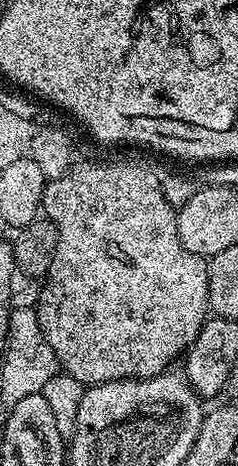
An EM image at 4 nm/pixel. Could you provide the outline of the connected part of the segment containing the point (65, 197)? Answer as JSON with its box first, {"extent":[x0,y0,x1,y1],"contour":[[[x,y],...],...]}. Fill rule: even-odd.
{"extent":[41,163,209,385],"contour":[[[81,163],[70,167],[69,172],[58,179],[48,180],[41,198],[43,215],[46,220],[59,227],[60,246],[56,250],[53,263],[52,278],[46,287],[41,306],[43,337],[47,337],[47,345],[55,353],[60,370],[84,385],[110,383],[120,379],[150,379],[170,370],[173,363],[188,352],[189,346],[199,337],[199,329],[204,325],[209,310],[209,265],[206,256],[196,255],[183,249],[183,241],[179,241],[177,228],[177,211],[167,201],[161,188],[162,176],[140,167],[137,163]]]}

